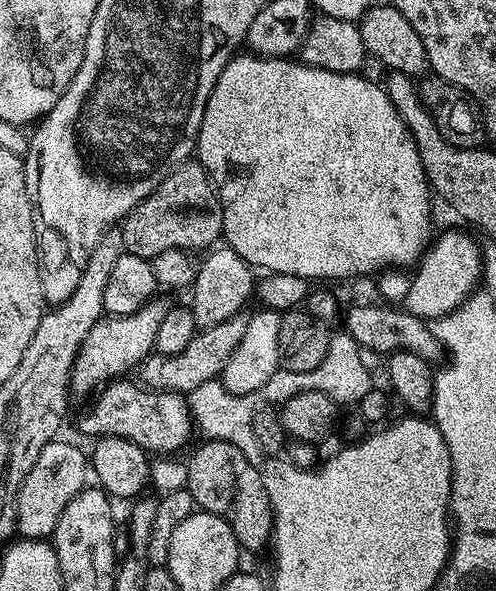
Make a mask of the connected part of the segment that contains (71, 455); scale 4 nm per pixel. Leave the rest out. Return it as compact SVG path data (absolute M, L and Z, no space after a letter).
M59 437L54 442L40 449L40 457L36 457L36 465L24 477L22 487L18 491L18 526L17 534L23 539L49 540L54 534L56 525L72 497L76 497L87 486L88 455L74 443L65 443Z

